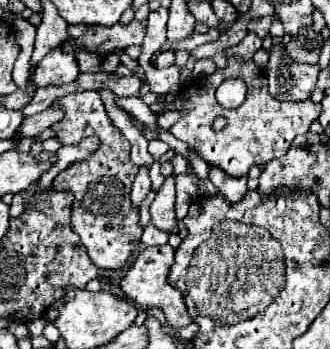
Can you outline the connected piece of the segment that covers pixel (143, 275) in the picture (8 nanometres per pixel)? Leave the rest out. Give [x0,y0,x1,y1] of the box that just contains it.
[120,243,192,327]

